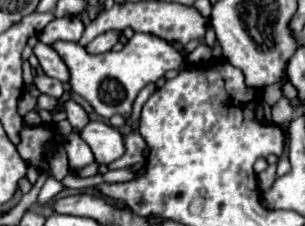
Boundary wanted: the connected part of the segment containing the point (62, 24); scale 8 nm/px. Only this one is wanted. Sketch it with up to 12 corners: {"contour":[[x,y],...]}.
{"contour":[[78,16],[54,18],[39,34],[51,45],[78,42],[84,24]]}

